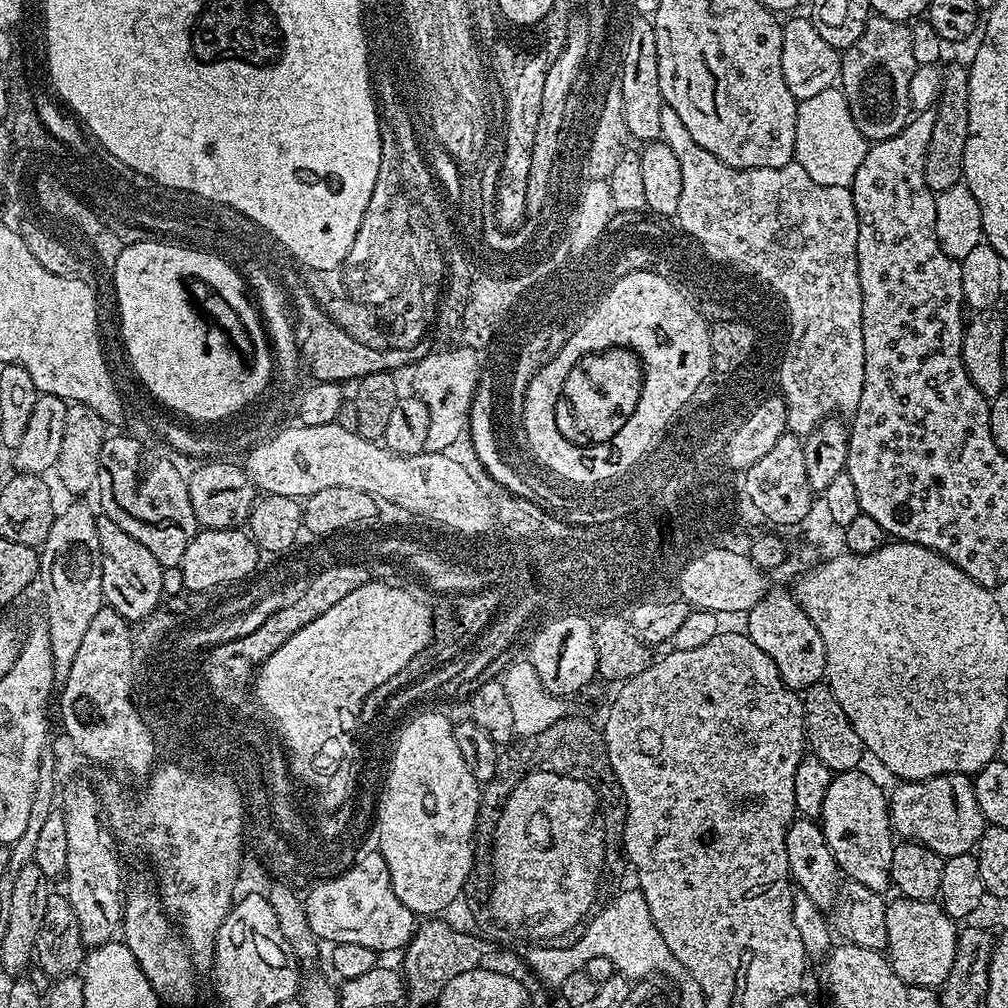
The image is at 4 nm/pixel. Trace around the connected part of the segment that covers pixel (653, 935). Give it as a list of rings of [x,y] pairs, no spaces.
[[[620,892],[598,912],[587,921],[586,927],[575,937],[577,940],[569,948],[528,946],[523,949],[524,961],[536,975],[537,981],[544,983],[545,980],[548,984],[559,986],[572,972],[583,969],[584,964],[590,962],[590,958],[610,958],[617,973],[632,982],[657,976],[667,978],[677,985],[689,983],[690,977],[682,962],[678,962],[678,958],[670,954],[666,938],[658,934],[658,926],[654,926],[654,918],[650,918],[650,906],[646,906],[646,898],[641,892]]]

